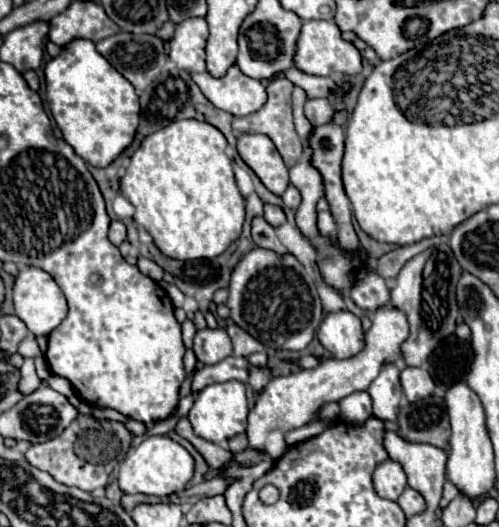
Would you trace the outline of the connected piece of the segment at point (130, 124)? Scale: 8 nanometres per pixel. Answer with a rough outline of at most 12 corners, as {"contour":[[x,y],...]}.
{"contour":[[89,39],[45,65],[51,115],[93,167],[133,143],[139,97]]}

